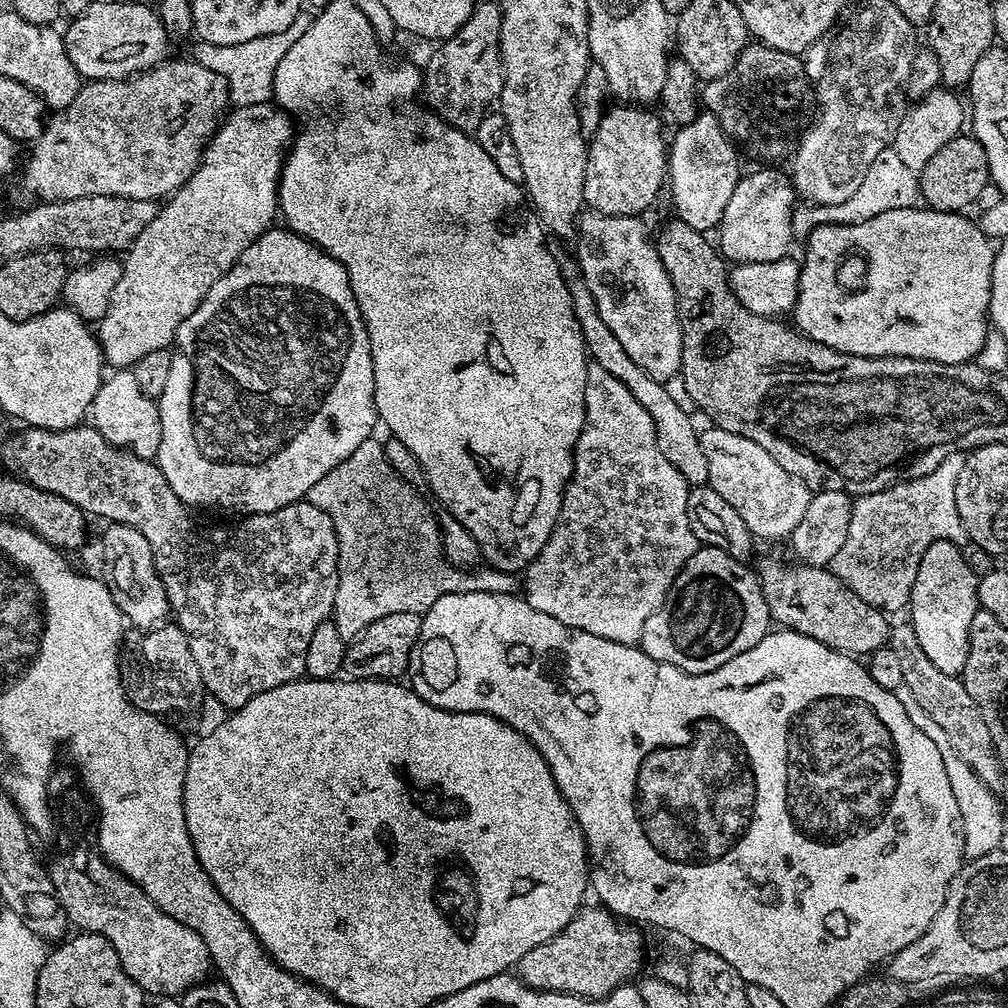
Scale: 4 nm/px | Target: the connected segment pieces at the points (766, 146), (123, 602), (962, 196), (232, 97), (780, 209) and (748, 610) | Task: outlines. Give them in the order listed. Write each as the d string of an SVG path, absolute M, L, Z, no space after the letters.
M750 42L742 50L742 54L726 70L726 74L719 76L717 80L707 81L702 88L702 104L707 111L718 118L720 129L731 138L737 145L749 148L760 162L780 162L784 155L787 157L790 152L788 140L784 137L784 131L788 124L796 120L796 115L814 100L814 84L808 79L804 69L804 61L800 56L786 54L782 50L774 50L770 46L759 42Z
M109 523L107 527L100 540L101 546L104 547L103 575L116 597L121 617L136 628L159 629L167 621L164 619L169 619L170 609L168 595L156 573L150 542L146 542L146 538L142 538L142 534L138 534L138 530L134 530L134 526L129 524Z
M971 134L953 135L946 142L946 146L942 146L942 150L938 150L938 154L934 154L934 158L930 158L930 162L926 162L926 166L919 169L918 179L923 203L933 212L963 213L968 210L964 208L975 202L976 196L983 194L984 187L989 187L986 150Z
M302 10L286 30L278 30L278 34L266 34L262 38L250 38L250 42L238 42L234 46L214 46L213 44L197 43L194 59L206 70L214 70L214 74L222 74L222 78L228 87L229 101L235 107L254 106L255 104L267 104L273 99L272 87L274 86L274 74L278 70L278 62L286 55L286 50L306 34L306 30L312 25L313 13Z
M760 166L757 172L741 175L726 214L722 214L718 229L718 251L725 261L733 265L746 262L774 262L789 255L788 247L794 243L792 213L798 204L798 193L792 187L787 171L779 172L776 166Z
M702 546L698 549L690 559L684 563L682 570L678 574L678 578L674 578L672 589L668 591L666 606L654 610L654 614L650 614L650 618L646 618L646 626L642 626L642 634L638 641L639 648L646 654L650 654L650 658L654 658L663 664L669 664L675 668L681 668L683 672L709 672L718 666L722 666L726 662L730 662L730 658L734 658L738 654L742 654L746 650L750 650L750 646L754 646L763 636L767 636L770 631L770 617L768 615L768 607L766 606L766 598L760 589L760 577L755 571L748 569L749 565L742 560L736 560L728 552L723 552L721 548L713 548L711 546Z

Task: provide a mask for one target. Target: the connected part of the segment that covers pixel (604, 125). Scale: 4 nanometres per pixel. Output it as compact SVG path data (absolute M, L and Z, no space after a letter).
M620 102L615 106L605 111L598 130L587 141L584 202L592 212L600 213L601 216L640 216L659 198L660 187L665 187L669 145L666 143L666 136L664 140L664 128L660 125L659 115L651 116L647 107L633 106L628 102Z

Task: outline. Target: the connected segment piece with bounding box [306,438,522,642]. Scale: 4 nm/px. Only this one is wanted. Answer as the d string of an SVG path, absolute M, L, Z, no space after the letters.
M376 438L362 442L362 446L358 446L350 458L342 458L342 462L338 462L330 474L314 482L308 491L308 501L330 514L330 522L334 522L340 547L340 577L330 619L338 626L338 634L346 642L386 614L426 613L430 606L434 606L434 602L438 602L438 598L446 594L489 592L514 596L521 591L521 581L513 573L500 572L491 566L476 566L469 570L452 565L444 556L437 513L422 497L419 491L392 469L384 453L383 443Z

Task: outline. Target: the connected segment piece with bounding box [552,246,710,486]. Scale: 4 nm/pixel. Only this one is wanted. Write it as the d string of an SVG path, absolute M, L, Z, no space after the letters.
M558 246L552 248L552 257L558 262L558 270L568 287L574 318L584 335L586 351L591 363L602 366L604 370L614 374L614 378L618 378L634 394L634 398L638 398L638 403L646 409L646 414L650 414L650 418L654 422L654 430L658 438L658 450L662 450L662 454L666 454L666 458L674 466L674 470L678 470L678 474L682 474L682 478L686 478L686 482L690 486L707 485L710 470L706 467L706 454L702 454L700 432L692 425L693 417L670 398L664 382L655 381L647 374L646 370L642 370L642 367L630 358L629 354L626 354L626 350L623 349L621 342L615 338L613 331L599 317L594 295L590 294L590 290L587 289L587 284L583 280L583 274L581 274L577 264L577 257L571 251L568 253L566 249L558 248Z

